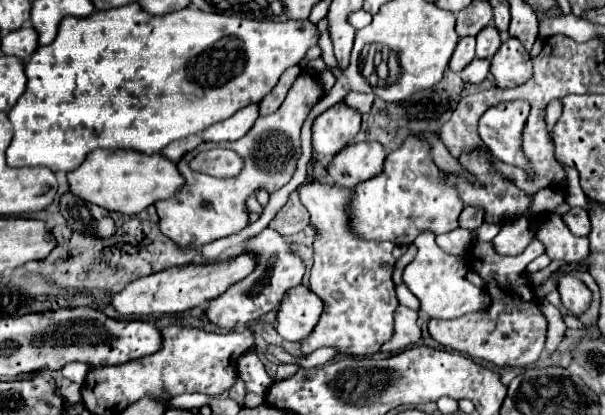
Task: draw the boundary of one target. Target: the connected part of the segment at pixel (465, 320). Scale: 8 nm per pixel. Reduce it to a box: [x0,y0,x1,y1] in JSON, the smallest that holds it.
[428,238,548,368]

